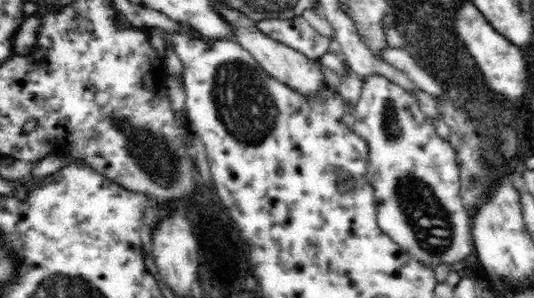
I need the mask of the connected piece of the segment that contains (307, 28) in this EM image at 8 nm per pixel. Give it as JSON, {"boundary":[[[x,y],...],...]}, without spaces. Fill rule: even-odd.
{"boundary":[[[304,17],[265,18],[256,23],[264,35],[303,53],[310,59],[318,60],[330,51],[329,38],[321,35]]]}

